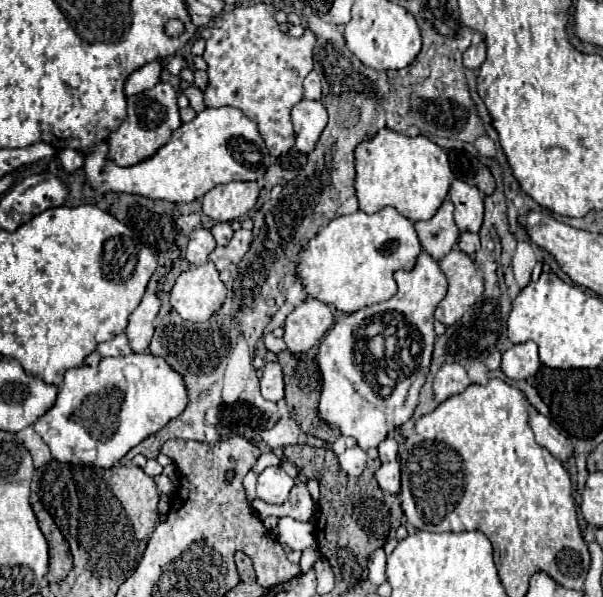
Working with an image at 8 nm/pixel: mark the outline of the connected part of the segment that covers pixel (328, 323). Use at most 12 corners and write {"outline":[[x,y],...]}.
{"outline":[[307,298],[285,320],[293,354],[313,348],[333,326],[331,308]]}

